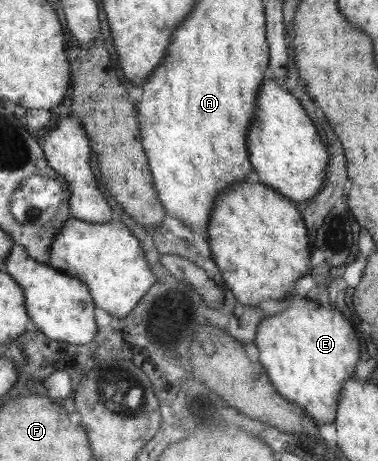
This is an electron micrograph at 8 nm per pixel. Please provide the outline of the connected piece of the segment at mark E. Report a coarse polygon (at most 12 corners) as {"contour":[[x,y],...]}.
{"contour":[[290,297],[253,344],[281,396],[334,422],[358,359],[338,310]]}

